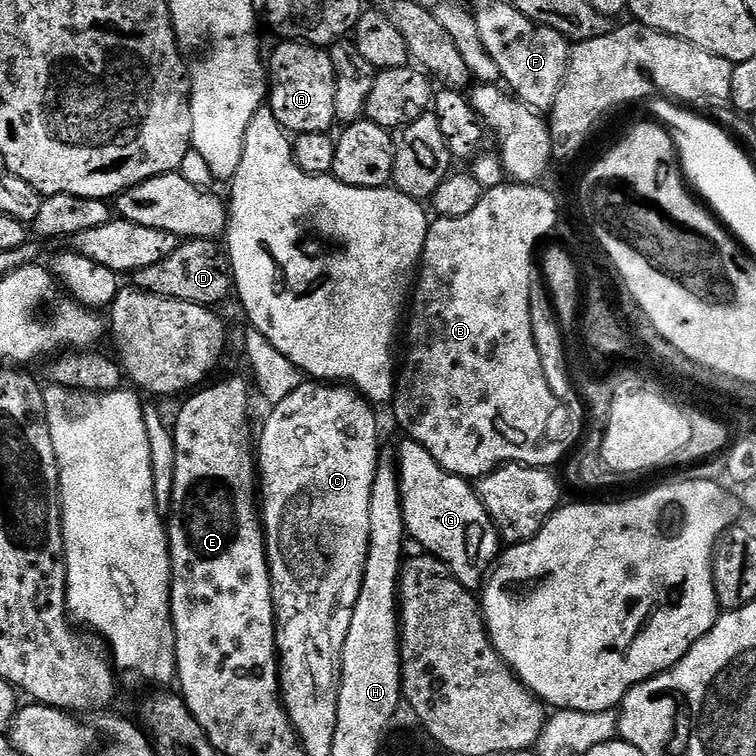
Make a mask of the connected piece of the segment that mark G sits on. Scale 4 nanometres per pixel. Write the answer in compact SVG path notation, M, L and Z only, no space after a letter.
M404 438L400 444L400 472L398 468L398 495L400 515L404 522L404 531L421 544L423 551L434 554L444 563L445 569L463 588L476 590L481 587L486 572L480 569L480 555L484 552L484 531L489 531L488 512L481 506L476 489L463 476L455 476L441 468L438 462L418 442Z

